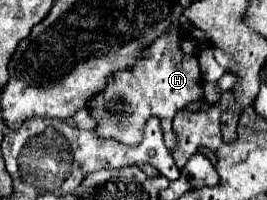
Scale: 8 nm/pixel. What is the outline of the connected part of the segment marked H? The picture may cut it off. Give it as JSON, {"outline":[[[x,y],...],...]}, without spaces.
{"outline":[[[169,27],[167,33],[163,33],[157,41],[153,41],[149,49],[145,49],[141,63],[133,65],[133,69],[121,69],[119,73],[109,77],[107,87],[101,93],[97,93],[87,103],[87,107],[93,113],[95,133],[99,137],[115,139],[129,147],[135,147],[143,141],[147,119],[159,117],[165,145],[173,149],[175,137],[171,123],[175,113],[201,97],[203,97],[203,77],[199,71],[195,45],[191,39],[189,41],[181,39],[179,29]]]}

